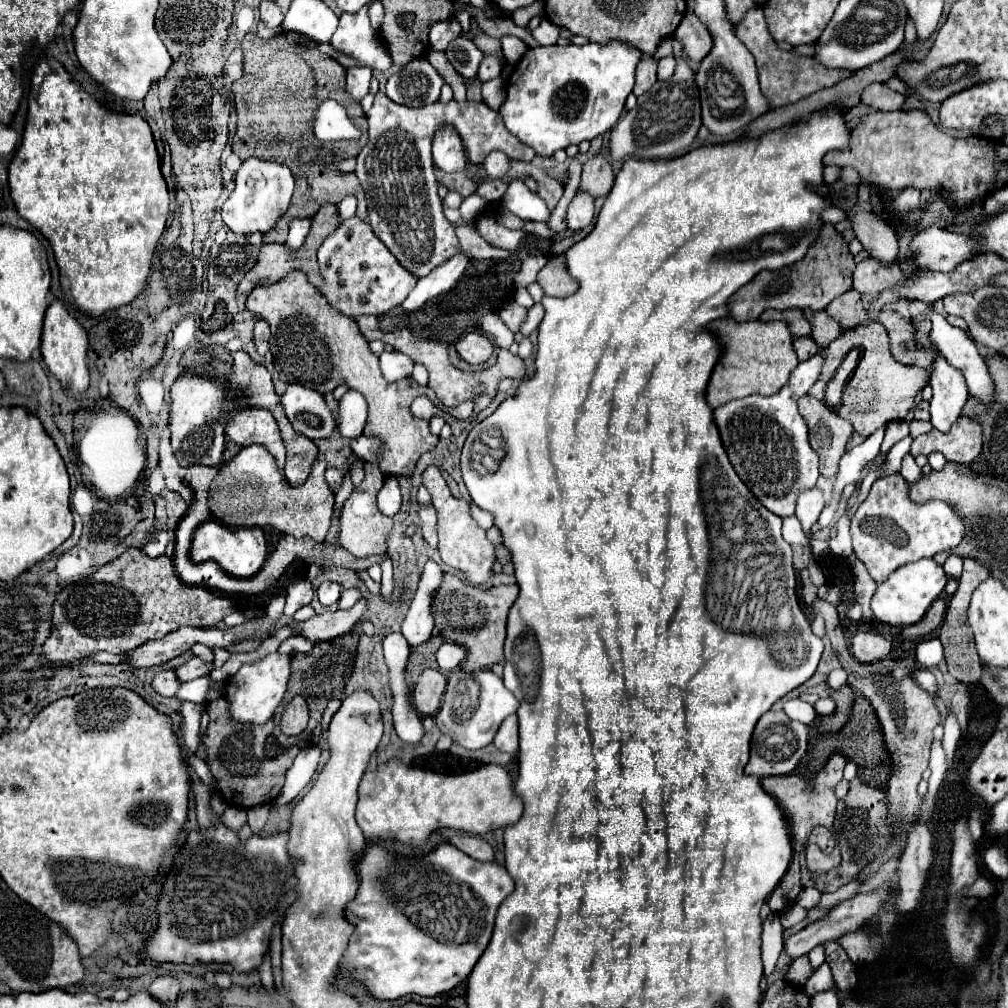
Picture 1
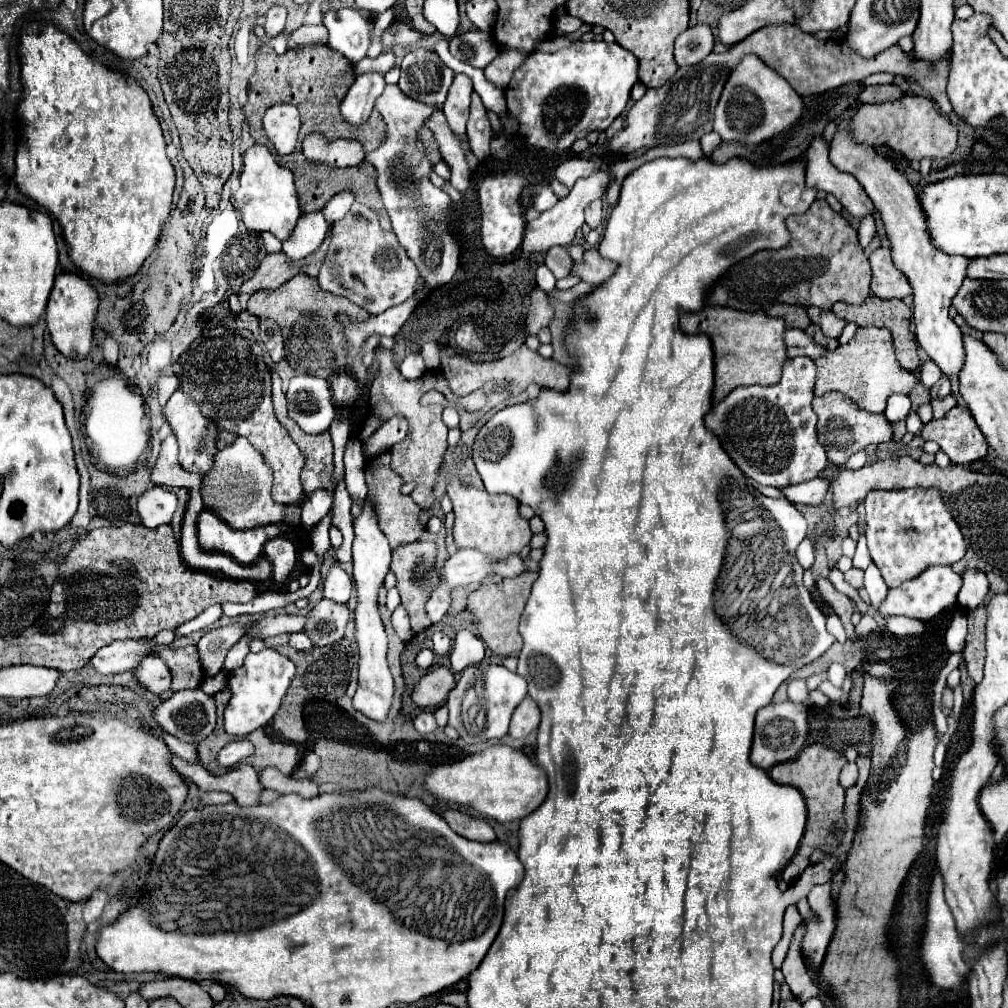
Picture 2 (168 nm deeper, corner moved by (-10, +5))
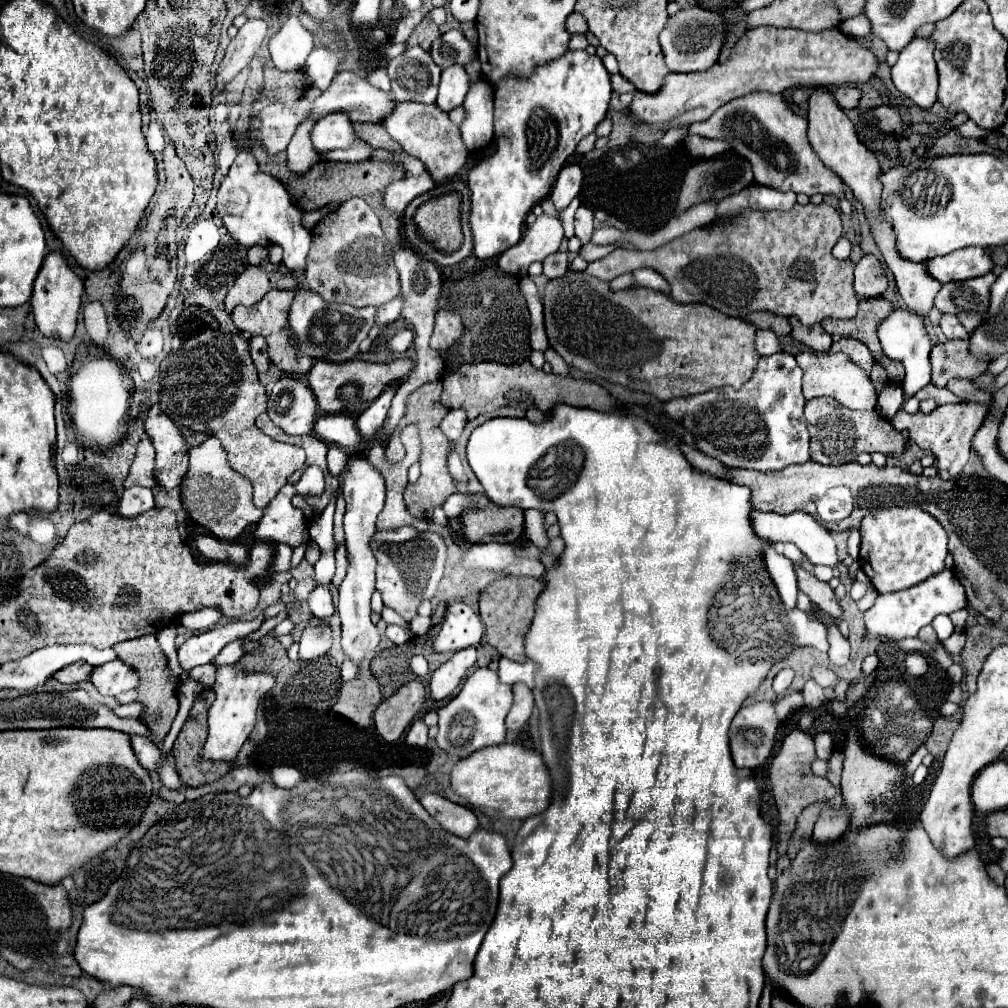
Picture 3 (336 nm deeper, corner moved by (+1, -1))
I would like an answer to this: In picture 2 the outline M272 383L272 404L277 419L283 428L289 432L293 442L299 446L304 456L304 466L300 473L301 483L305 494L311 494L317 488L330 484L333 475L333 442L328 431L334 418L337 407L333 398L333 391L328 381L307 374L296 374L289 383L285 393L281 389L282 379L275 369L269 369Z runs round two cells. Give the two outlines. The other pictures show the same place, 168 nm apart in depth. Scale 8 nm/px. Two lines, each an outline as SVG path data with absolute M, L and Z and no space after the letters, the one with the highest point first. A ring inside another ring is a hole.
M269 369L271 383L272 383L272 404L274 406L274 412L277 415L277 419L283 425L283 428L289 432L293 442L299 446L301 453L304 456L304 466L300 473L301 483L303 483L303 490L305 494L311 494L317 488L323 488L330 484L330 478L333 475L333 442L329 431L320 432L319 434L306 434L301 430L299 424L289 416L286 393L281 389L282 379L280 374L275 369Z
M296 374L286 392L288 413L306 434L328 431L337 407L328 381Z

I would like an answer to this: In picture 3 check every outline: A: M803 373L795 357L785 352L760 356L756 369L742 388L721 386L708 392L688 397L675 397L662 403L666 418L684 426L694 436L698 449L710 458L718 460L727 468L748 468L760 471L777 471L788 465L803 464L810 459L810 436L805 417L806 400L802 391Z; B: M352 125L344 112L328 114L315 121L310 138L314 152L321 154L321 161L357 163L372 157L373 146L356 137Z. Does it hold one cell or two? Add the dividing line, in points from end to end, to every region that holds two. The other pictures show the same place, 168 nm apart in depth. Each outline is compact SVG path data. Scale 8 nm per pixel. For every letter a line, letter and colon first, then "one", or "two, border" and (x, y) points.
A: one
B: two, border (355, 136), (348, 147), (328, 149), (321, 154)

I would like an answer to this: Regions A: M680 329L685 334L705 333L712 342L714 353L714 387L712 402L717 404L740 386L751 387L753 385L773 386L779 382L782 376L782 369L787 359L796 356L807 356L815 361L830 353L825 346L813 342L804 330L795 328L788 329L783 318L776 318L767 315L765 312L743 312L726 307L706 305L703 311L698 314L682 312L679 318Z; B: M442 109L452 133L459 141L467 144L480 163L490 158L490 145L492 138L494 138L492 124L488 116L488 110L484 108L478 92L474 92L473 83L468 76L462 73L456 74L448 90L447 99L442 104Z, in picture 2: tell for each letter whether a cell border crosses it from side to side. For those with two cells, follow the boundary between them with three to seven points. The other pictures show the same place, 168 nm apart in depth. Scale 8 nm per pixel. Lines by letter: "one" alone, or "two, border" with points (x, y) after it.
A: two, border (788, 329), (784, 334), (784, 341), (786, 352), (790, 356)
B: two, border (473, 91), (469, 96), (469, 115), (465, 127), (467, 143)

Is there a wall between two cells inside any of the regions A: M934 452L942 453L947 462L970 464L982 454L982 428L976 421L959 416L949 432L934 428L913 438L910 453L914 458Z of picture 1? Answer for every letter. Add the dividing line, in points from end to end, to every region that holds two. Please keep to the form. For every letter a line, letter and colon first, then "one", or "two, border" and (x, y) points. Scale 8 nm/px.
A: one

